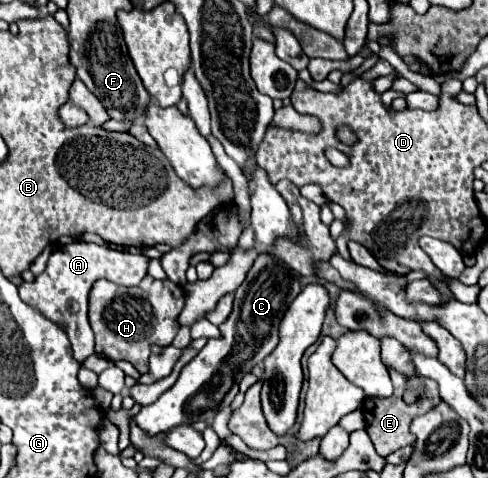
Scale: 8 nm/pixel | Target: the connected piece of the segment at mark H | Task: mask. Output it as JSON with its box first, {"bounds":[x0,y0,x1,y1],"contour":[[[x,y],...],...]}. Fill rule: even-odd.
{"bounds":[90,276,184,374],"contour":[[[146,276],[138,286],[126,288],[108,280],[98,280],[90,290],[90,326],[96,334],[96,352],[108,360],[128,360],[140,374],[148,372],[150,344],[168,346],[176,332],[176,318],[184,308],[182,286],[170,280]]]}

